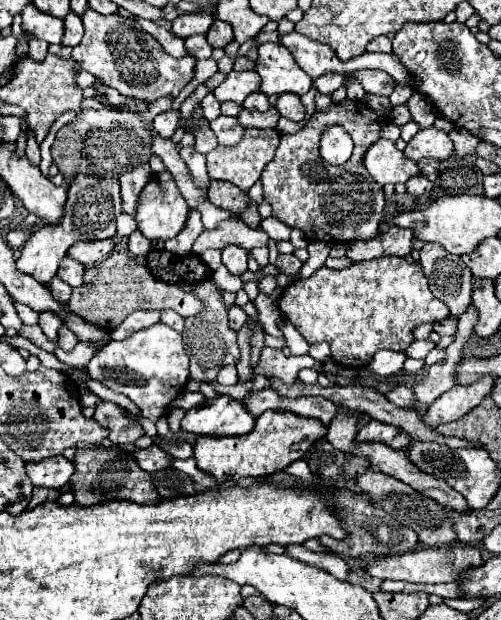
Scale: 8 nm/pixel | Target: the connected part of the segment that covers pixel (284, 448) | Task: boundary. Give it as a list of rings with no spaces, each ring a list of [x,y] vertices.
[[[264,412],[256,418],[256,426],[250,434],[228,436],[228,438],[196,438],[194,442],[194,460],[196,466],[216,478],[218,482],[240,480],[240,478],[266,478],[276,472],[282,472],[288,464],[300,460],[310,446],[324,438],[328,428],[316,418],[300,418],[284,412]]]

